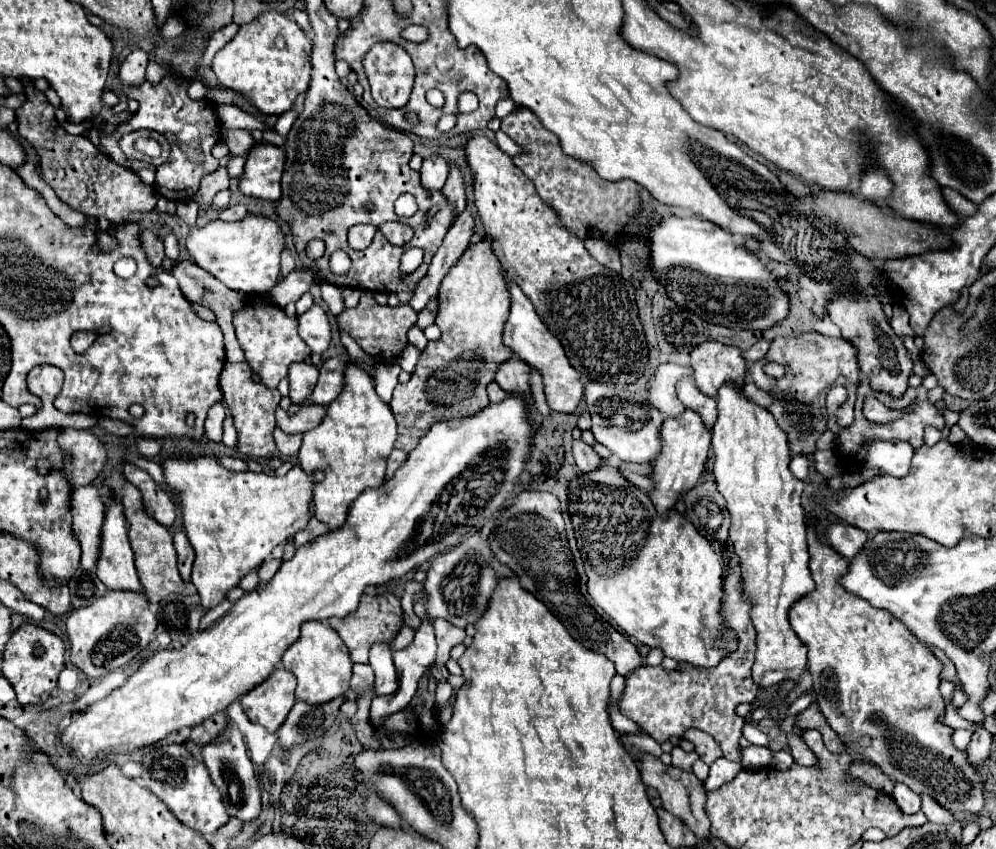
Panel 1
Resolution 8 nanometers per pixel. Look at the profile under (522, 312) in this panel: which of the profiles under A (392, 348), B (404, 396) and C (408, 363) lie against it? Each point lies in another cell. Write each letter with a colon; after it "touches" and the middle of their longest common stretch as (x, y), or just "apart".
A: apart
B: touches (506, 320)
C: apart

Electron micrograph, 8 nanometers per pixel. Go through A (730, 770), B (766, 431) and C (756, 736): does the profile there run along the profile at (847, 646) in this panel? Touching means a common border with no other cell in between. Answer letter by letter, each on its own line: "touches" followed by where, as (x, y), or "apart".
A: apart
B: touches (794, 602)
C: apart

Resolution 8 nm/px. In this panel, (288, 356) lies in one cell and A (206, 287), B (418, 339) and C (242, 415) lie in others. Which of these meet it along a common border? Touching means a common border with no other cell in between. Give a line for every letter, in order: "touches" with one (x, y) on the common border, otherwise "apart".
A: touches (235, 330)
B: apart
C: touches (266, 387)

